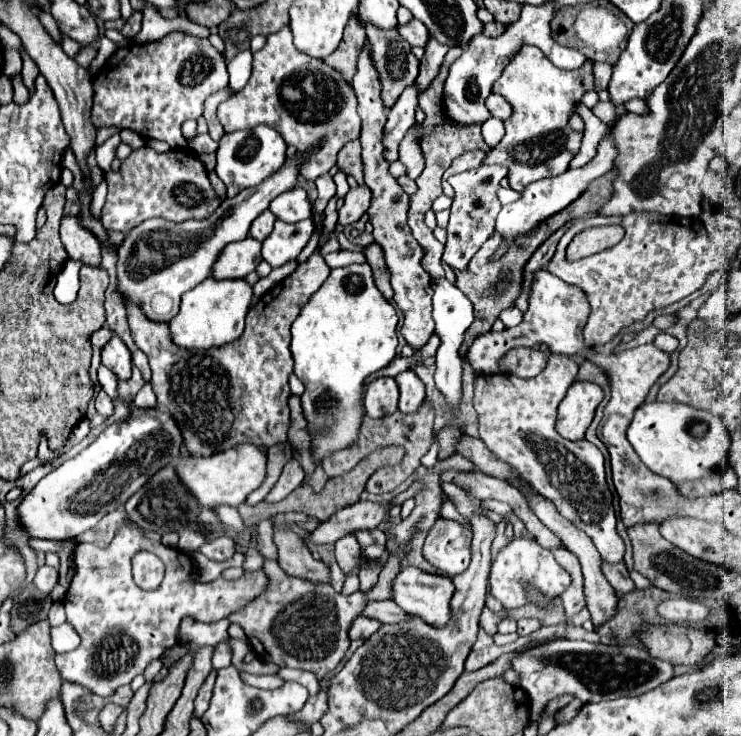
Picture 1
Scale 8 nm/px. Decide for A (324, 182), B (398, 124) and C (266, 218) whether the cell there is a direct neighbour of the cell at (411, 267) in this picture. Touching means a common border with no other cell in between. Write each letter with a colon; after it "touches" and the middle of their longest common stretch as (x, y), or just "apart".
A: apart
B: touches (383, 138)
C: apart

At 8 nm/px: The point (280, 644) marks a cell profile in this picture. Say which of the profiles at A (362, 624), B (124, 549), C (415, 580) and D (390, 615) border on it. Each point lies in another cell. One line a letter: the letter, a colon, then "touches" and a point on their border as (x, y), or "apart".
A: touches (351, 626)
B: touches (257, 596)
C: touches (393, 582)
D: touches (373, 602)

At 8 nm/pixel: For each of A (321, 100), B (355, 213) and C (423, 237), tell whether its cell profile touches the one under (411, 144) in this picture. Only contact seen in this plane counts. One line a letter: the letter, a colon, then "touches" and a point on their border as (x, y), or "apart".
A: apart
B: apart
C: touches (424, 158)

